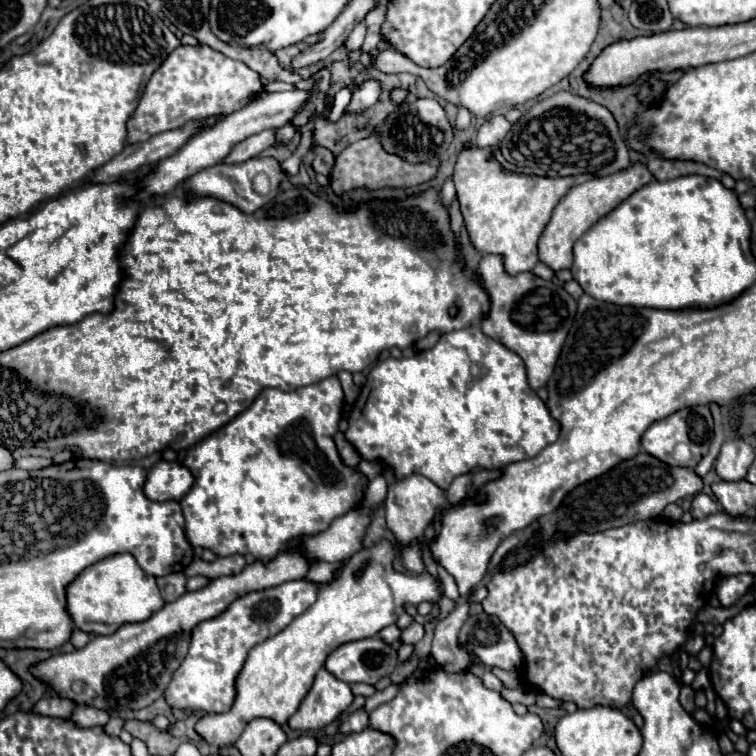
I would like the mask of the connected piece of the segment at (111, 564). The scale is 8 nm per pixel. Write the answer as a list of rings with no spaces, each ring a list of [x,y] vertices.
[[[115,554],[85,568],[67,588],[67,610],[75,628],[87,634],[113,634],[125,622],[147,620],[165,606],[155,578],[145,574],[131,554]]]

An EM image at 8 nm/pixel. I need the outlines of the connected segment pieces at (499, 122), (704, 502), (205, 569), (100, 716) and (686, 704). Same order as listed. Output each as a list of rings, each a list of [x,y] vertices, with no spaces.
[[[495,114],[491,120],[487,120],[487,122],[479,128],[475,144],[477,144],[479,148],[489,148],[489,146],[493,146],[493,144],[499,144],[499,142],[507,136],[509,128],[511,128],[511,124],[507,122],[507,118],[501,116],[501,114]]]
[[[699,492],[693,500],[691,500],[691,516],[695,518],[695,520],[701,520],[701,518],[705,518],[705,516],[709,516],[709,514],[715,514],[715,512],[719,512],[719,508],[717,508],[717,502],[709,496],[709,494],[703,494],[703,492]]]
[[[235,554],[227,558],[217,558],[215,562],[203,562],[201,558],[195,558],[191,566],[185,570],[185,576],[197,576],[203,574],[207,578],[221,578],[221,576],[235,576],[245,568],[245,558]]]
[[[81,704],[75,708],[71,720],[83,728],[91,728],[97,724],[107,724],[109,714],[107,712],[97,712],[97,708],[89,708],[87,704]]]
[[[681,686],[679,702],[681,702],[681,706],[685,708],[685,712],[689,712],[689,714],[695,712],[695,702],[693,702],[693,698],[695,698],[695,692],[691,690],[691,686]]]

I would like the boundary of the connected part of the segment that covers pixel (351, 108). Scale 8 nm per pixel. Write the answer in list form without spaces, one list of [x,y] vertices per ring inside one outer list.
[[[367,80],[351,98],[351,104],[347,106],[347,112],[361,112],[369,106],[373,106],[379,100],[379,84],[375,80]]]

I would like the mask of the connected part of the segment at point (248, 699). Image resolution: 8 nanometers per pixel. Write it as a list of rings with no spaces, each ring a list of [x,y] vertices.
[[[381,540],[371,548],[361,548],[343,566],[341,576],[317,588],[317,602],[297,616],[279,634],[251,648],[247,662],[235,682],[237,698],[227,714],[203,716],[195,730],[211,746],[229,746],[241,736],[253,718],[271,718],[285,724],[299,708],[301,700],[313,686],[317,670],[325,664],[327,656],[341,644],[363,640],[379,634],[385,626],[397,622],[405,606],[419,606],[421,602],[435,604],[441,598],[441,582],[429,572],[411,574],[393,570],[401,546]]]

